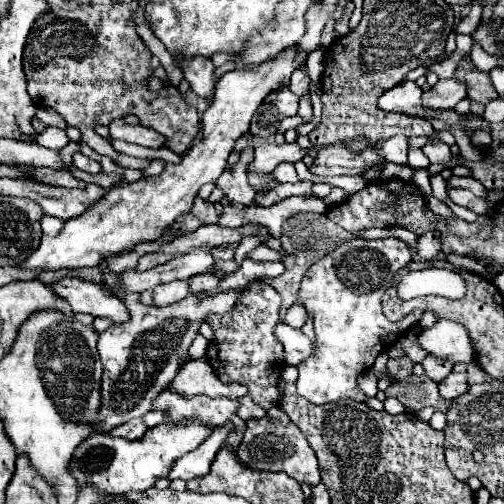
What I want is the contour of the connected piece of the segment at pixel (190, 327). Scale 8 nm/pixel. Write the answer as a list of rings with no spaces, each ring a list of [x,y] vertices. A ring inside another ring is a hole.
[[[233,289],[227,293],[219,293],[213,299],[199,301],[193,293],[167,307],[147,307],[139,301],[139,295],[119,295],[119,299],[127,305],[131,319],[127,323],[115,323],[107,331],[101,333],[99,351],[103,363],[103,379],[101,379],[101,407],[97,421],[91,423],[93,431],[109,433],[119,423],[125,423],[135,417],[143,417],[155,395],[163,391],[179,371],[187,349],[191,347],[199,325],[205,321],[209,313],[223,313],[231,309],[231,303],[239,297],[241,289]]]

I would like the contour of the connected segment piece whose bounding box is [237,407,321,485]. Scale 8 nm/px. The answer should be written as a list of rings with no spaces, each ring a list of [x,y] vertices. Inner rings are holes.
[[[273,407],[271,411],[267,411],[263,419],[247,421],[247,431],[241,447],[237,449],[237,457],[239,461],[243,461],[243,465],[257,471],[283,471],[289,477],[293,477],[297,483],[315,485],[321,481],[313,449],[309,447],[299,427],[291,423],[291,419],[287,419],[287,415],[279,411],[279,407]]]

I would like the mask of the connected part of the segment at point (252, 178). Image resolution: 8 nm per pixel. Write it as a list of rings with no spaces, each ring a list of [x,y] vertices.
[[[247,173],[247,179],[249,179],[251,189],[255,189],[255,191],[259,193],[259,191],[267,191],[267,189],[265,189],[265,187],[267,187],[267,183],[269,183],[269,181],[273,181],[275,177],[273,177],[273,173],[267,173],[267,175],[259,175],[259,173]]]

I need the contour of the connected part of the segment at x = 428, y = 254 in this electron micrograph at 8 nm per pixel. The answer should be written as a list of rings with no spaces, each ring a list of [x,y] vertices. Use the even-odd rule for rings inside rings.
[[[431,233],[419,237],[419,241],[417,241],[417,245],[415,245],[415,253],[417,253],[421,259],[431,261],[431,259],[439,253],[439,237],[437,237],[437,235],[431,235]]]

